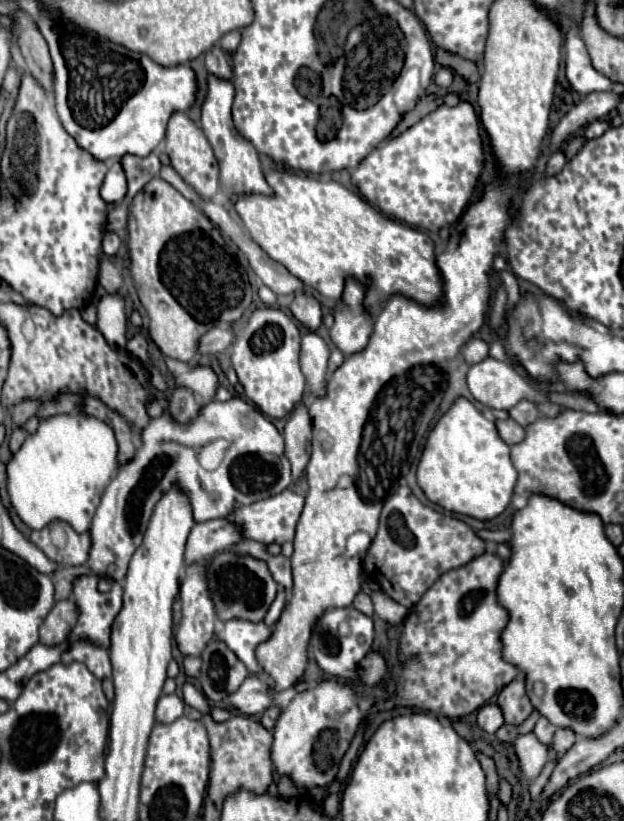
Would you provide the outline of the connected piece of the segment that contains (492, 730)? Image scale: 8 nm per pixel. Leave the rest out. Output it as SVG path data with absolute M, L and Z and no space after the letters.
M486 704L478 710L478 726L488 732L488 734L496 734L496 730L504 724L504 716L498 704Z

